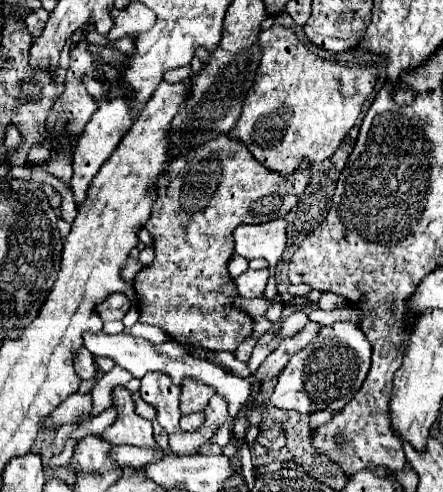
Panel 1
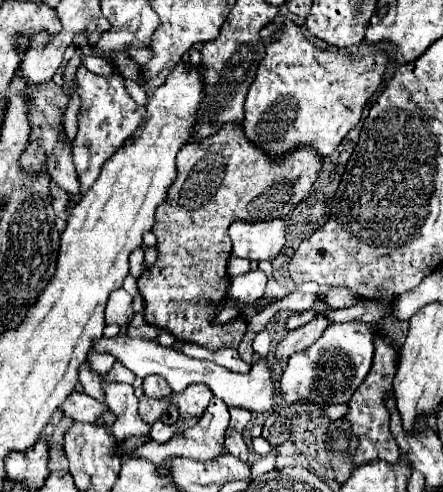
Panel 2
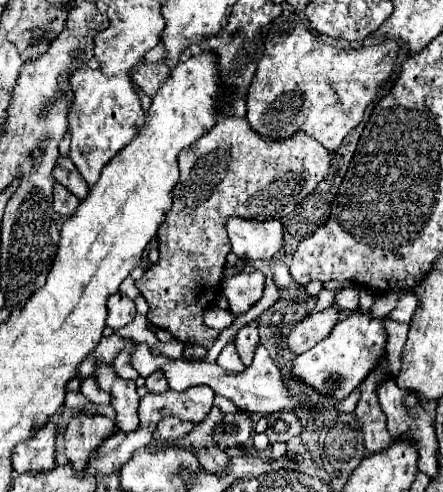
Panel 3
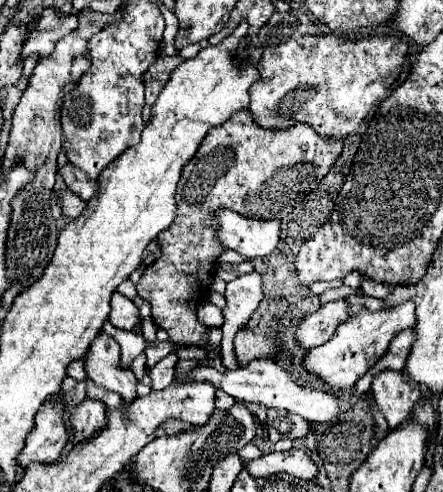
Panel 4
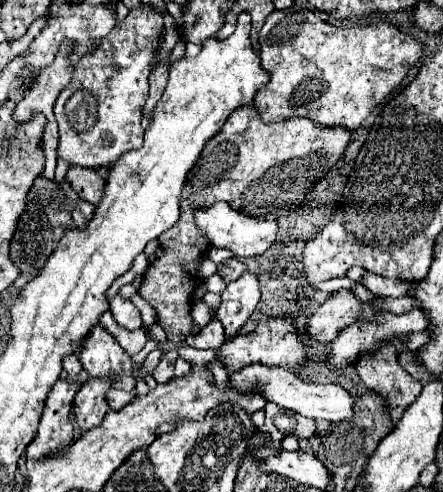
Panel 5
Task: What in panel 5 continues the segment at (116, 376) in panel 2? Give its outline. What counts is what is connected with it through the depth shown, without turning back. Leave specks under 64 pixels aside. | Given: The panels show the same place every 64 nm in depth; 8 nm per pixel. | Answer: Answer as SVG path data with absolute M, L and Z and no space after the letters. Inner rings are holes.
M110 310L104 312L104 316L100 318L100 324L102 324L120 344L124 344L122 348L124 348L126 352L130 352L130 356L138 354L138 352L144 348L144 344L146 344L146 332L144 332L144 328L134 330L134 332L122 328L120 324L116 324L116 320L112 318L112 312L110 312Z

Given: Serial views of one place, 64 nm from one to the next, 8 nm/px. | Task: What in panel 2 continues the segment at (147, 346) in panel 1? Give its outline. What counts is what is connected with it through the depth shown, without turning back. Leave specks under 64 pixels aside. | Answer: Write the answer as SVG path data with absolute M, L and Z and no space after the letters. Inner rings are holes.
M264 330L254 340L254 352L258 354L256 364L252 364L250 372L246 372L246 374L234 374L214 362L188 358L174 348L160 346L154 340L128 338L124 332L120 332L114 338L102 338L96 342L96 352L112 354L116 360L120 360L126 368L130 368L140 378L146 378L148 374L158 374L158 376L166 378L166 382L170 384L170 388L174 392L184 392L190 384L206 384L214 392L214 396L224 400L228 406L246 408L246 410L258 412L258 414L272 414L274 406L276 406L274 400L280 398L280 390L274 382L274 370L272 370L272 364L268 362L268 350L270 350L270 334Z

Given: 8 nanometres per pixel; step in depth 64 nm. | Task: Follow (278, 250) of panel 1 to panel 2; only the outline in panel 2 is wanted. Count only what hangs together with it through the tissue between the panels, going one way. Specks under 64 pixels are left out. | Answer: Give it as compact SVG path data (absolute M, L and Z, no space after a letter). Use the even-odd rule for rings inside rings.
M236 220L230 224L230 238L232 238L232 254L246 260L274 260L284 246L284 222L282 220L268 220L268 222L242 222Z

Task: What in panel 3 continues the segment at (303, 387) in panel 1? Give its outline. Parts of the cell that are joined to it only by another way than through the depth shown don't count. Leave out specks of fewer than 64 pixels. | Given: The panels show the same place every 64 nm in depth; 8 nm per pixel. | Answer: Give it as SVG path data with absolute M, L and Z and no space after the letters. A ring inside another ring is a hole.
M329 281L324 283L323 286L328 290L343 287L357 288L360 295L361 310L350 314L344 320L340 320L336 324L336 328L332 330L332 334L328 338L324 338L324 342L316 344L314 348L310 348L304 354L298 354L296 360L294 360L294 366L292 366L292 374L296 378L304 380L306 384L314 386L318 392L328 394L328 396L336 396L336 400L344 400L372 372L372 368L378 366L378 362L380 362L380 358L382 358L382 354L386 350L386 340L388 340L384 322L394 320L394 322L400 322L400 324L410 324L412 314L414 314L416 306L418 306L418 298L414 294L404 294L400 298L398 306L388 316L374 318L368 312L367 295L373 295L368 289L357 286L351 281Z

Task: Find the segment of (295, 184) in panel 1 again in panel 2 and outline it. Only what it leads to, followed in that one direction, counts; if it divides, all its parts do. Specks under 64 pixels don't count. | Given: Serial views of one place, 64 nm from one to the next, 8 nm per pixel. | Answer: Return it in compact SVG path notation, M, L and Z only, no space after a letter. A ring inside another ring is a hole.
M236 122L224 124L216 134L200 142L186 144L176 156L178 178L168 192L168 204L162 204L156 212L156 230L152 232L158 238L158 260L138 278L138 290L146 306L146 322L172 332L172 336L180 342L194 342L208 350L218 350L222 346L238 348L246 332L246 322L238 318L234 318L226 326L214 326L210 322L210 318L222 308L222 302L226 300L226 264L232 252L228 226L232 220L260 222L268 218L292 218L294 212L298 212L300 202L306 202L312 196L312 186L322 172L322 164L324 156L320 156L310 146L298 146L284 154L268 154L256 144L250 144L242 130L242 124Z

